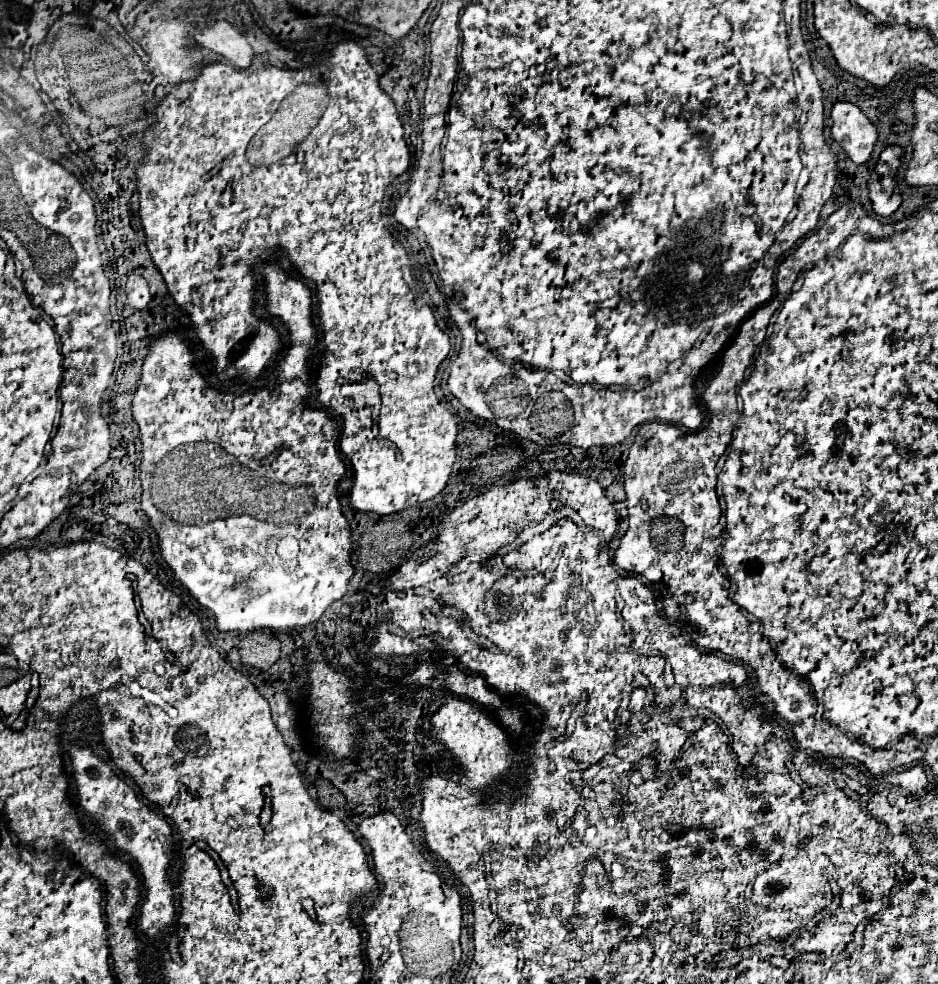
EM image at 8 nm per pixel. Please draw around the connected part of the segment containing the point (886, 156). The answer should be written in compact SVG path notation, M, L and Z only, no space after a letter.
M886 147L882 153L880 153L880 159L872 171L872 175L876 177L890 177L894 179L896 175L896 169L900 165L900 155L902 155L902 149L900 147Z

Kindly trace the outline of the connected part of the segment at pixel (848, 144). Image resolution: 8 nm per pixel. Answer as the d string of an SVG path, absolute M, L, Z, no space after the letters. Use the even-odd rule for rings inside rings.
M836 101L832 105L830 119L830 137L846 151L846 155L856 165L866 163L878 137L876 127L870 123L870 119L848 101Z

